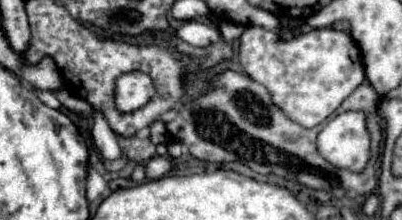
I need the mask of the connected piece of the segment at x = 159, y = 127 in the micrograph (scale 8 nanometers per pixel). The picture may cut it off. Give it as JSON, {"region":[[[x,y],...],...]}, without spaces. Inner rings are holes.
{"region":[[[154,121],[150,125],[150,141],[152,143],[166,143],[168,141],[168,133],[164,127],[164,121]]]}

